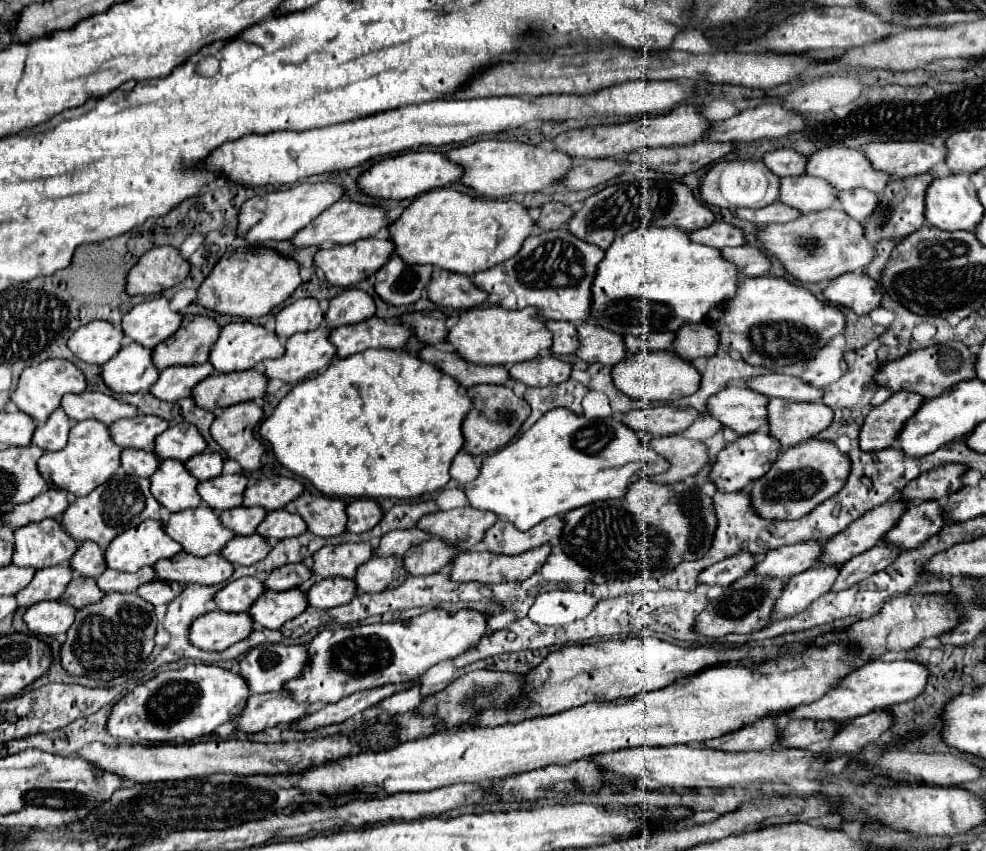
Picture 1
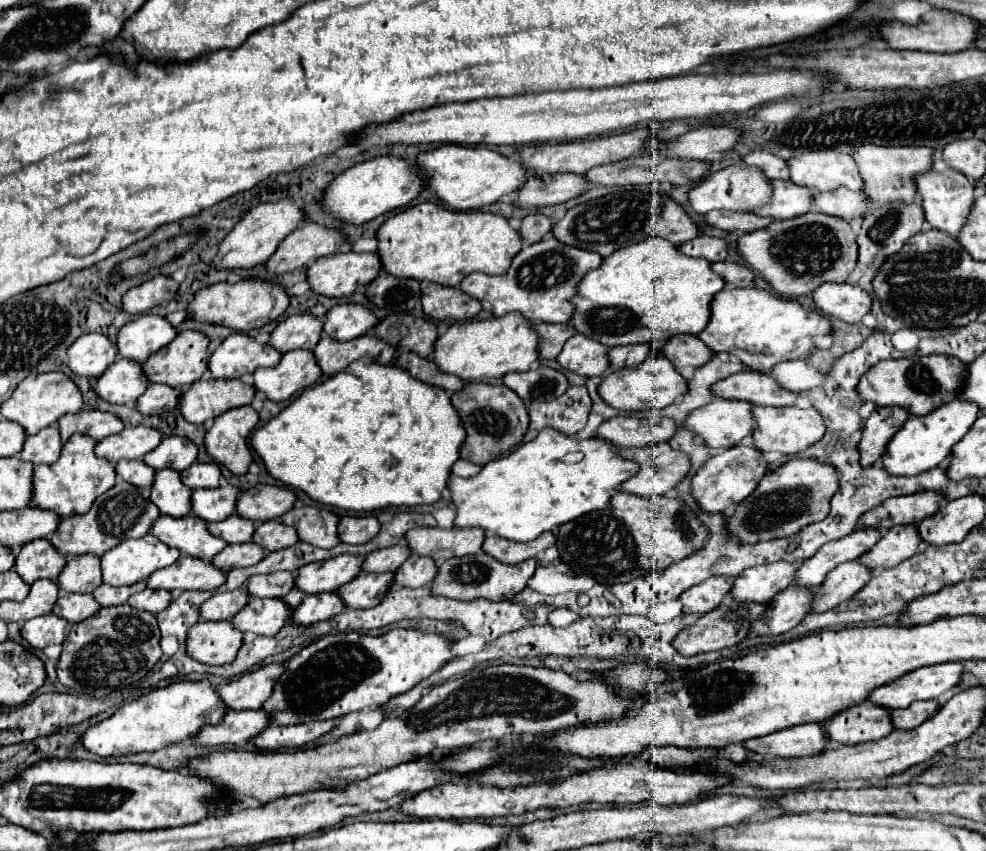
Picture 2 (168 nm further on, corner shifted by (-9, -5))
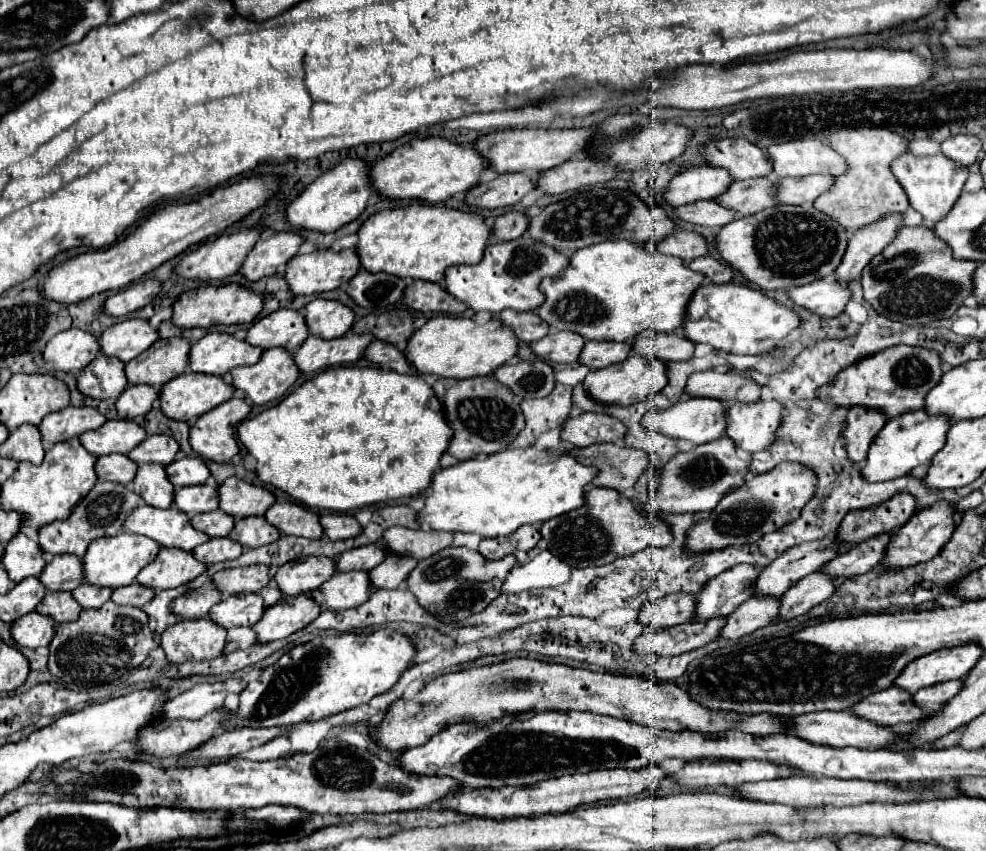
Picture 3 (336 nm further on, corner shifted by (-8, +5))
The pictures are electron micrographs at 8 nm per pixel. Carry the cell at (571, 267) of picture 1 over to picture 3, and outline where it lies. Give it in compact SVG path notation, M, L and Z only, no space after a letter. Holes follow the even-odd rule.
M527 235L519 239L487 245L483 259L475 265L453 265L445 269L445 289L457 301L469 305L473 311L499 313L503 309L513 311L533 311L543 303L543 293L539 293L539 281L543 277L557 275L567 263L565 253L549 249L531 241Z

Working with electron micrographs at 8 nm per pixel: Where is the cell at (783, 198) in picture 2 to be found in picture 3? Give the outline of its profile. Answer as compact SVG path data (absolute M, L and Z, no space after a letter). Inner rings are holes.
M759 177L751 181L735 181L715 199L721 207L731 209L737 217L745 217L777 205L775 201L775 183L771 177Z

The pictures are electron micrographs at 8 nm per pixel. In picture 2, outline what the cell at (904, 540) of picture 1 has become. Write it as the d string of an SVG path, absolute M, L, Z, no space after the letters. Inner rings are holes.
M906 523L900 527L892 527L882 533L882 539L860 557L866 567L872 571L894 567L920 551L922 537L918 535L918 525Z

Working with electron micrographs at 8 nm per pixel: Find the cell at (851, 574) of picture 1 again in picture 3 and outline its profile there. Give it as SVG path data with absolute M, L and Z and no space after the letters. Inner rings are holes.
M817 571L817 573L803 577L797 585L793 585L781 597L779 617L775 617L773 623L789 621L789 619L795 619L795 617L809 613L815 605L823 603L825 599L829 599L833 595L835 585L837 585L837 579L827 577L827 573L823 573L823 571Z

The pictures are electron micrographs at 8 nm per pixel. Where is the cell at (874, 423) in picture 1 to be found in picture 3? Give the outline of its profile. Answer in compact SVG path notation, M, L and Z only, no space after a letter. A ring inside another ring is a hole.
M847 409L845 429L841 437L845 439L847 457L853 463L861 463L867 457L867 449L875 439L875 433L885 425L887 417L883 413L871 413L871 409Z

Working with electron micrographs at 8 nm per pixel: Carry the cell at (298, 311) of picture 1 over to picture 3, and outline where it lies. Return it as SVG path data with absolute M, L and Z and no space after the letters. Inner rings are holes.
M279 309L251 325L247 331L247 343L271 349L271 347L283 347L289 353L295 353L301 343L309 337L307 325L303 325L303 315L299 311L291 309Z

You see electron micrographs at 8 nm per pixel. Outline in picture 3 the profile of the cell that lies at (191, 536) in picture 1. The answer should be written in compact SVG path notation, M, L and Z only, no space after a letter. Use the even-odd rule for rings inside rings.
M139 505L129 513L123 529L145 535L157 541L161 547L175 547L183 551L193 551L197 545L209 539L205 533L193 529L189 517L175 507L155 509L149 505Z

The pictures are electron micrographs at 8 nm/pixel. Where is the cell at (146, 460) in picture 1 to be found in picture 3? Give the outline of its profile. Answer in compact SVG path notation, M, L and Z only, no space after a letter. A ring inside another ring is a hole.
M107 455L99 457L95 463L95 473L99 481L111 481L127 485L137 473L137 465L131 463L125 455Z

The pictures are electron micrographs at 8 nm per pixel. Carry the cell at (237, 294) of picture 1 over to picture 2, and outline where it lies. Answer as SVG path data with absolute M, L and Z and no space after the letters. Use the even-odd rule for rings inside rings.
M242 279L238 283L224 281L200 289L188 307L188 315L202 323L224 325L234 331L248 333L282 317L288 305L290 305L290 295L286 293L284 285L272 281L260 281L260 279Z

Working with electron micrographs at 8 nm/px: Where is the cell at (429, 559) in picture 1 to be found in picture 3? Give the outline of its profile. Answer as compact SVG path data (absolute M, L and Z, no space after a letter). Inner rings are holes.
M395 553L385 555L383 563L379 563L375 569L369 571L371 587L375 589L397 589L405 579L407 573L417 565L411 557L395 557Z

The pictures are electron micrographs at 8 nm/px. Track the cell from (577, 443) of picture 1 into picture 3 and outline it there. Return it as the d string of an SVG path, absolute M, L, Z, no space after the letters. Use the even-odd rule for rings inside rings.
M509 447L487 459L467 459L439 469L433 475L431 493L425 497L425 507L417 513L417 521L433 531L505 537L525 523L543 523L579 509L585 485L591 483L595 473L595 467L583 467L571 455Z

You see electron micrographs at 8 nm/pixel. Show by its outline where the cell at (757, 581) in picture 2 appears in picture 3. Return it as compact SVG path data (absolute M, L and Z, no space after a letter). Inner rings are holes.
M737 565L735 569L723 571L717 577L713 577L711 581L707 581L707 585L697 595L693 619L695 621L707 621L707 619L713 619L713 617L731 615L743 601L747 601L751 597L751 581L755 581L757 575L759 575L759 569L755 569L753 565Z

